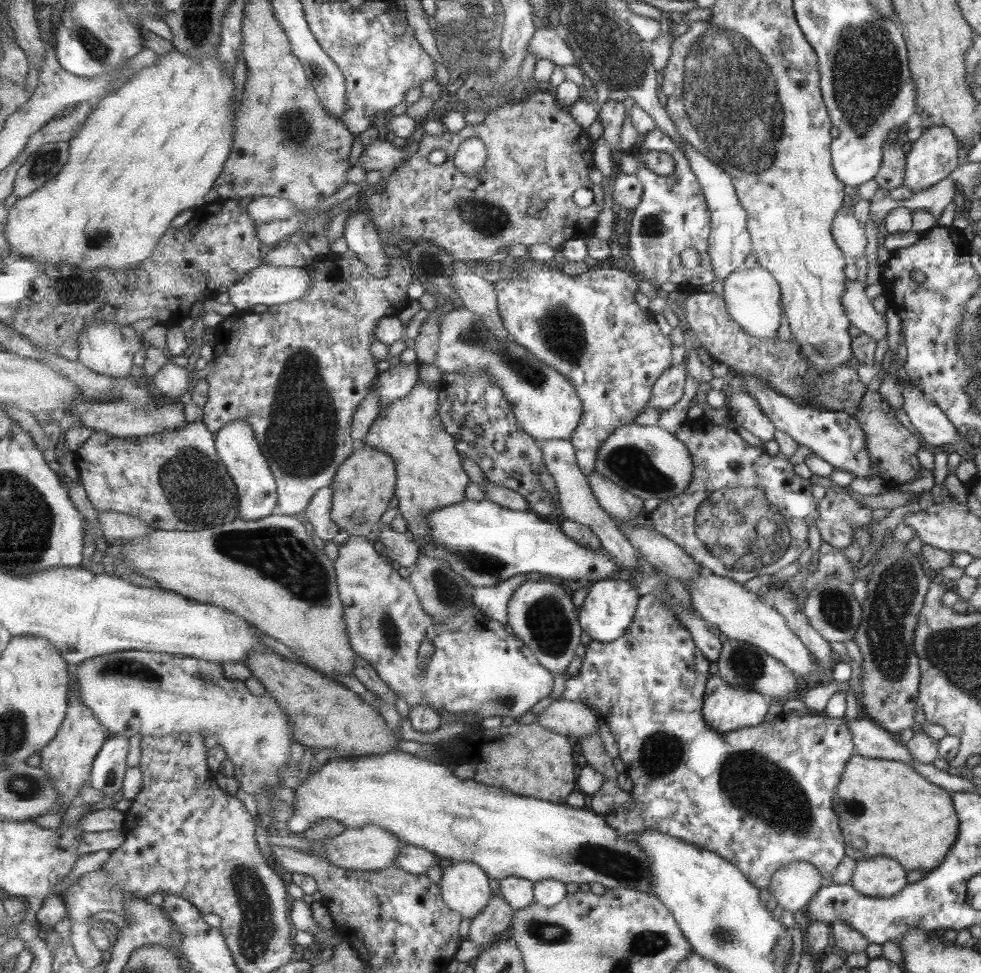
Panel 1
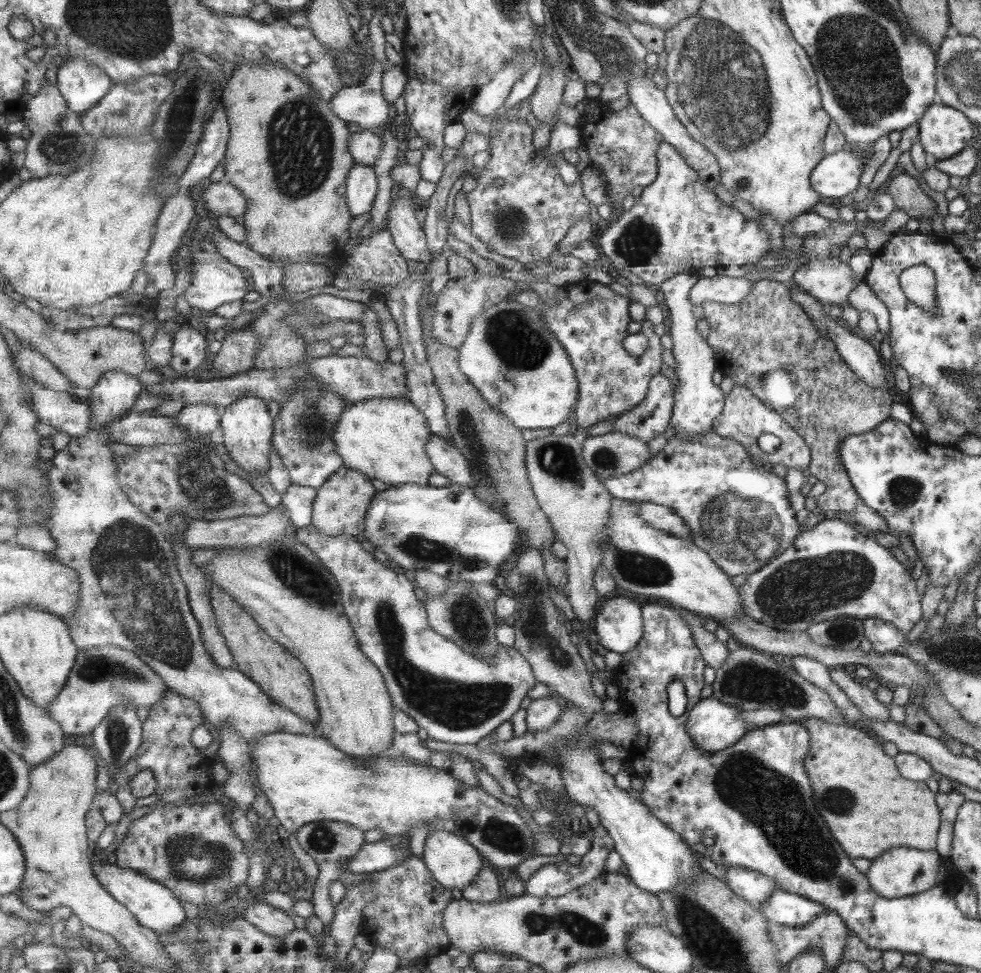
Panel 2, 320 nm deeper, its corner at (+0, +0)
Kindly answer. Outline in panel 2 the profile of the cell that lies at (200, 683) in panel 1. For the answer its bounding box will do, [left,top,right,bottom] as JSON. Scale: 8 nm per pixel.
[48,645,168,742]

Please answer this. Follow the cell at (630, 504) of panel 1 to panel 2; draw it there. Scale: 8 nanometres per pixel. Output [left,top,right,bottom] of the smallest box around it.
[633,502,692,539]

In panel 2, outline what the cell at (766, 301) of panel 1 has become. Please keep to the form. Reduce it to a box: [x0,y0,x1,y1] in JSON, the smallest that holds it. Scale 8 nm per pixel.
[688,275,752,304]

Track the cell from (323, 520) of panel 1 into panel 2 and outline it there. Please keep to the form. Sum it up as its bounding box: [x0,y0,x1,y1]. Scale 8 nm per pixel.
[281,484,318,529]

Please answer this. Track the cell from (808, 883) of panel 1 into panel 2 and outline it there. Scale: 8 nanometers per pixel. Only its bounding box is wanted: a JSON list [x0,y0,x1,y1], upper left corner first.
[724,866,776,905]

